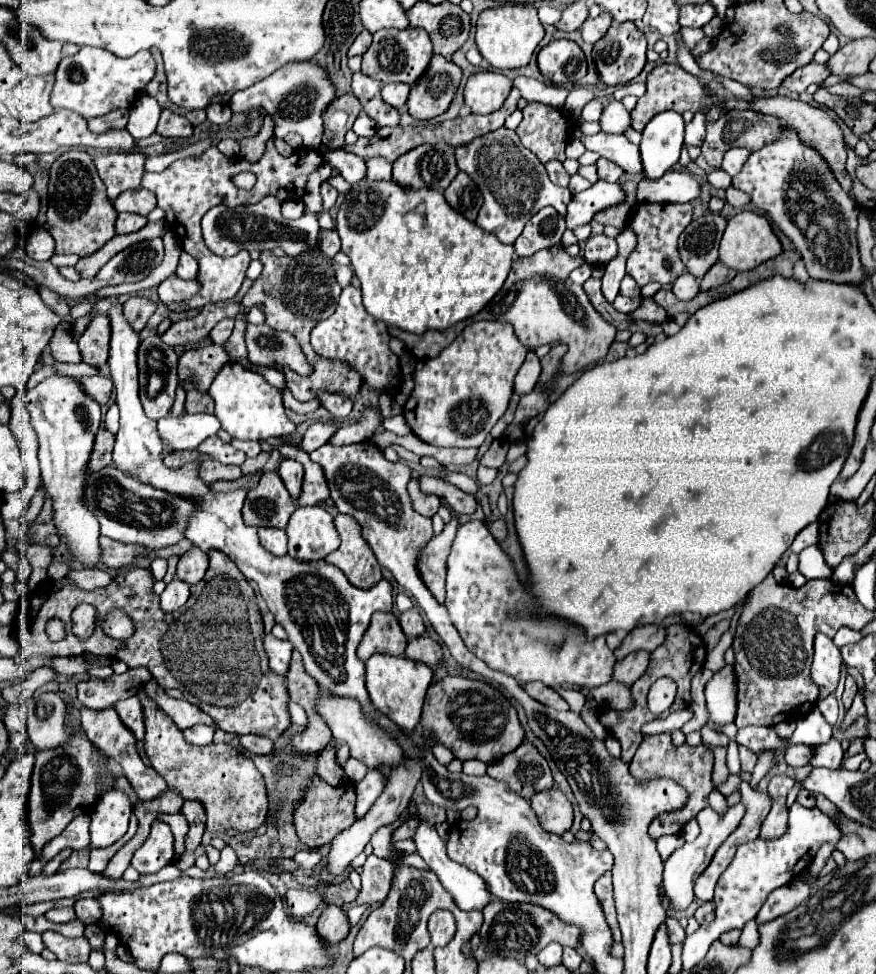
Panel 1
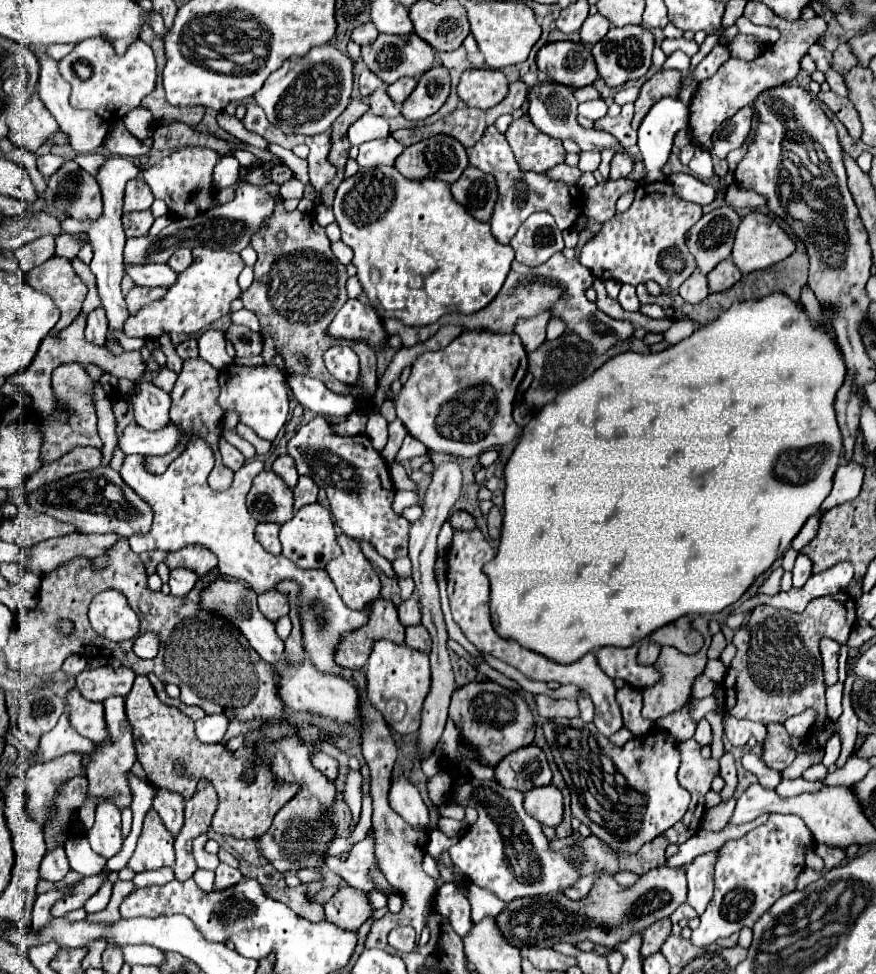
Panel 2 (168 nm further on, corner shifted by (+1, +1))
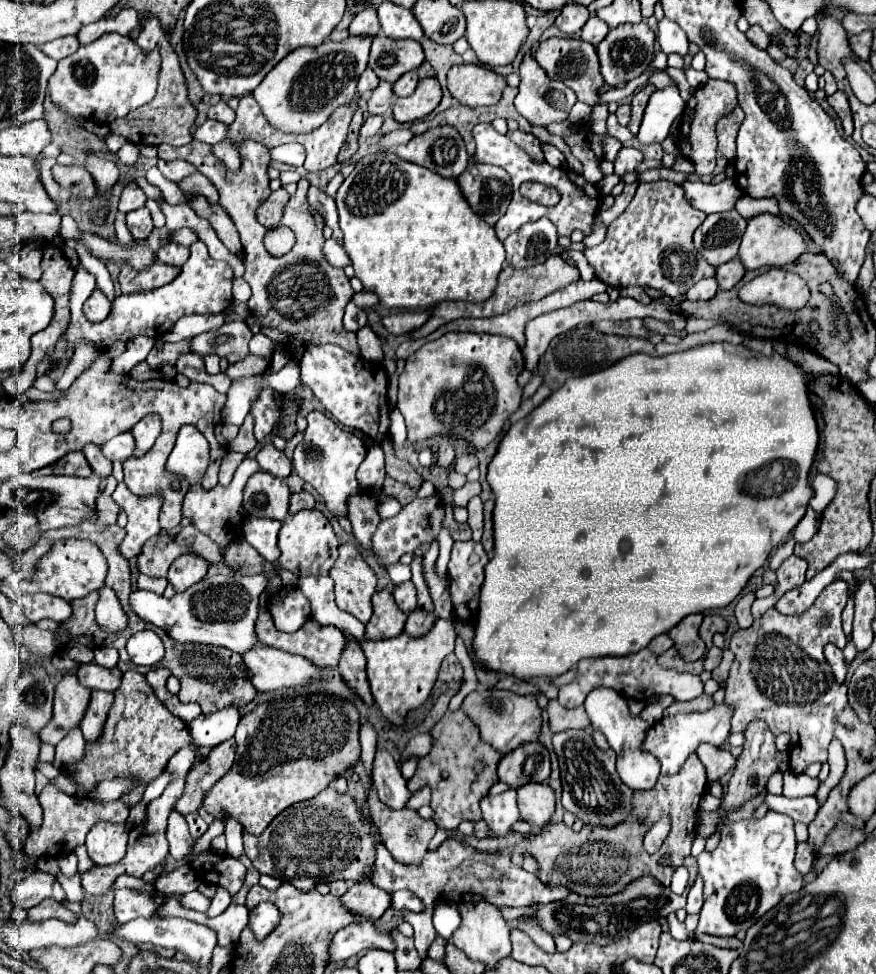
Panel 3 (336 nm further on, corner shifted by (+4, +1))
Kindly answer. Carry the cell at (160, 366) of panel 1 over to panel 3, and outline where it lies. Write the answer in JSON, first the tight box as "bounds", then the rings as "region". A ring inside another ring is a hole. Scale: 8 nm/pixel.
{"bounds":[132,414,162,456],"region":[[[146,414],[134,428],[132,434],[136,436],[136,452],[134,456],[142,456],[144,452],[148,452],[152,448],[152,444],[156,442],[156,438],[162,432],[162,422],[158,414]]]}

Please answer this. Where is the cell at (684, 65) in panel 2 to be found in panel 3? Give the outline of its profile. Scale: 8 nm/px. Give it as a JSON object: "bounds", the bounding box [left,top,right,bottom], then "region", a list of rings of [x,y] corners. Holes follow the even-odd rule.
{"bounds":[684,64,708,88],"region":[[[686,64],[684,74],[686,74],[686,80],[688,80],[688,84],[690,84],[692,88],[698,88],[698,86],[702,86],[702,84],[708,82],[708,74],[706,74],[706,72],[696,72],[696,70],[694,70],[692,66],[688,66],[688,64]]]}

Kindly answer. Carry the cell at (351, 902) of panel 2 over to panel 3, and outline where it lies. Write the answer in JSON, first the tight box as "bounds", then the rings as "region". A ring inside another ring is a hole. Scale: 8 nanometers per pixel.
{"bounds":[340,882,390,922],"region":[[[356,882],[340,898],[340,902],[344,908],[360,918],[358,922],[376,922],[390,906],[390,894],[382,888],[376,888],[374,884]]]}

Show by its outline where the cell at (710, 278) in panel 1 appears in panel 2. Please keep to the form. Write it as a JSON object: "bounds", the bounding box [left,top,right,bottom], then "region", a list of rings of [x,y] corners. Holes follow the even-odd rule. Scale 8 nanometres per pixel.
{"bounds":[707,260,741,292],"region":[[[723,260],[719,266],[715,266],[715,270],[711,270],[707,274],[707,278],[709,278],[709,290],[721,292],[721,290],[729,290],[733,284],[737,284],[741,278],[741,272],[731,260]]]}

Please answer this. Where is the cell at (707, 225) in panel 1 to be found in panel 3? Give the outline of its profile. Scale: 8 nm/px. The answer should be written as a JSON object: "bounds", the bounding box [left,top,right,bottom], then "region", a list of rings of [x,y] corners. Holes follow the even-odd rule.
{"bounds":[694,210,746,266],"region":[[[736,210],[708,214],[694,232],[694,246],[710,266],[720,266],[736,258],[744,228],[746,220]]]}

